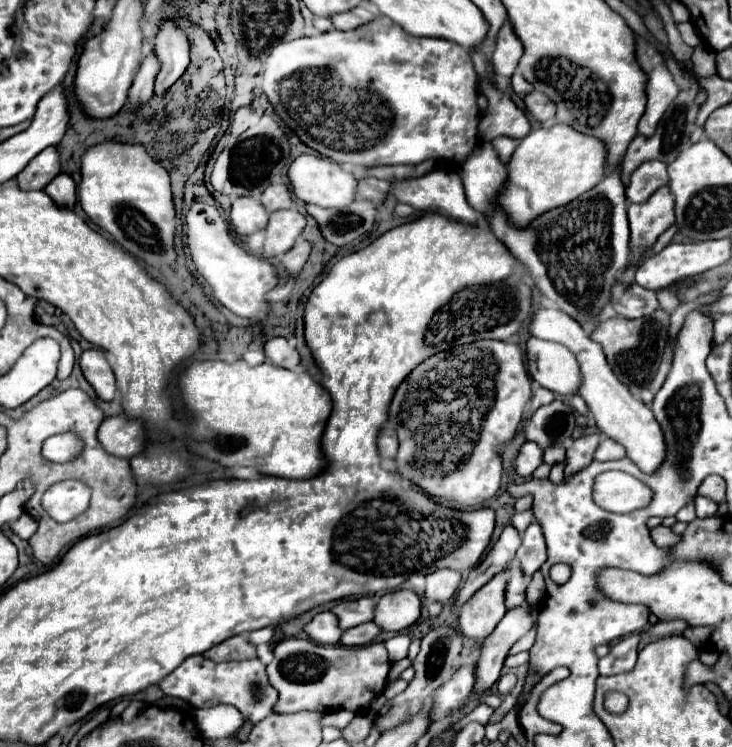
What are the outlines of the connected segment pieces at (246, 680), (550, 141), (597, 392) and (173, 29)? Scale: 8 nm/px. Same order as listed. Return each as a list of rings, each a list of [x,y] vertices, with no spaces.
[[[203,655],[187,657],[173,673],[169,673],[159,689],[169,697],[179,697],[193,707],[213,707],[213,705],[233,705],[241,711],[245,721],[253,725],[273,713],[273,705],[277,703],[277,691],[269,685],[265,665],[259,659],[247,661],[227,661],[215,663]]]
[[[553,125],[551,129],[531,131],[519,141],[513,157],[507,163],[505,189],[497,193],[495,203],[507,215],[513,227],[529,227],[537,215],[571,203],[585,191],[593,189],[605,177],[605,147],[599,139],[581,135],[569,125]]]
[[[545,307],[537,309],[529,323],[529,331],[533,337],[557,341],[575,353],[579,367],[581,367],[581,375],[583,375],[579,395],[587,401],[589,413],[597,421],[597,427],[601,429],[601,433],[619,441],[625,447],[627,457],[643,473],[655,473],[657,467],[665,459],[665,441],[663,441],[661,427],[655,421],[653,411],[643,401],[635,399],[631,395],[631,391],[615,377],[615,373],[611,371],[611,367],[605,359],[605,353],[601,351],[601,345],[595,343],[593,339],[589,339],[589,335],[583,331],[583,327],[573,317],[565,315],[559,309],[545,309]]]
[[[161,19],[159,21],[159,33],[155,39],[155,53],[161,61],[161,71],[155,81],[155,95],[161,95],[165,89],[169,89],[181,73],[185,73],[189,61],[191,61],[191,41],[187,39],[185,31],[181,31],[175,21]]]

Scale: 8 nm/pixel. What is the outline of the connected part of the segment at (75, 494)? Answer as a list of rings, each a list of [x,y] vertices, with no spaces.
[[[63,481],[61,495],[43,495],[43,509],[55,521],[69,521],[89,507],[91,491],[81,481]]]

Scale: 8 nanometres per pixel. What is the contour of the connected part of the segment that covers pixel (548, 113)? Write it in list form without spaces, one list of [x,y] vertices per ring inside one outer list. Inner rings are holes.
[[[531,91],[525,99],[525,107],[527,111],[537,119],[537,121],[547,121],[555,117],[555,105],[547,95],[541,95],[539,91]]]

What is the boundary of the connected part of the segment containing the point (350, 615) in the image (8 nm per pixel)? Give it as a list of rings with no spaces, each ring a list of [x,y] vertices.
[[[361,597],[361,599],[353,599],[353,601],[341,601],[331,611],[339,617],[339,625],[343,629],[351,629],[351,627],[357,627],[361,623],[373,621],[375,599],[373,597]]]

